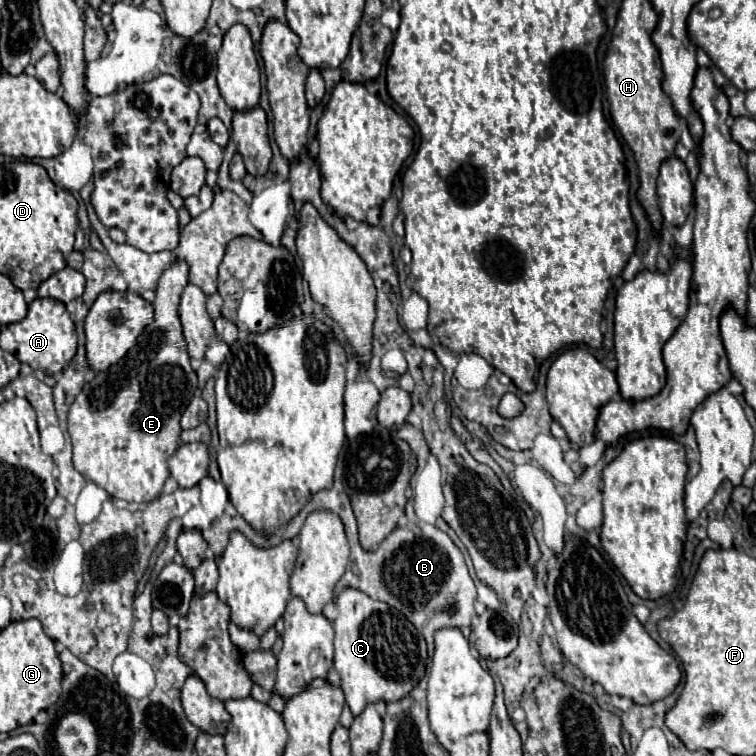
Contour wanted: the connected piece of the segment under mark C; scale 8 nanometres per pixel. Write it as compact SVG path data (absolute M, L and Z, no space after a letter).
M347 588L335 602L339 608L339 616L333 622L335 670L341 676L341 688L353 716L359 716L367 704L375 704L379 700L397 702L405 698L425 676L425 638L401 612L359 590Z

